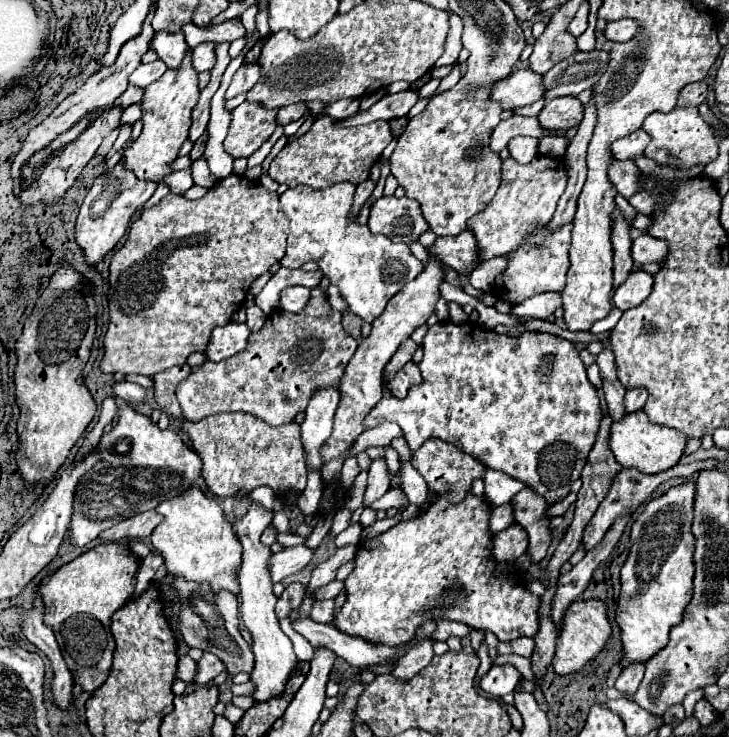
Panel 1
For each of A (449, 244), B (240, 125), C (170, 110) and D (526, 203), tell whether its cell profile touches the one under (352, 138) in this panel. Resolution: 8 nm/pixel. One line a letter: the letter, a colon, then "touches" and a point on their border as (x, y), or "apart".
A: apart
B: apart
C: apart
D: apart

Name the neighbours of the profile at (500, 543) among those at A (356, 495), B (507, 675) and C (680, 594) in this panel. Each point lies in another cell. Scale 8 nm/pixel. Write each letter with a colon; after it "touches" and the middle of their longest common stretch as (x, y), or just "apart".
A: apart
B: apart
C: apart

